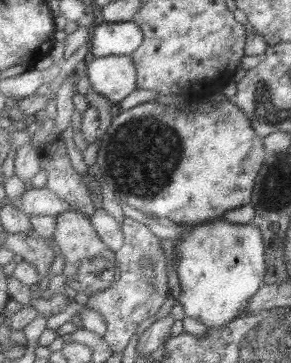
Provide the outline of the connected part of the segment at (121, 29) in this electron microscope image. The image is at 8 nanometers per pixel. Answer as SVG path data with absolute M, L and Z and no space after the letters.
M133 20L100 21L91 28L90 56L132 55L144 42L144 30Z

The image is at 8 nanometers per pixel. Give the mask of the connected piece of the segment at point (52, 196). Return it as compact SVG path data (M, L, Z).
M49 187L35 188L25 192L20 198L13 199L20 210L26 214L36 216L60 216L62 213L74 208L74 204L63 200Z

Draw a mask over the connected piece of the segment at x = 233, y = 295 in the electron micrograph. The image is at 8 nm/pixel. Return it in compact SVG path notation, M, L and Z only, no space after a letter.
M223 218L202 224L182 224L184 234L174 240L178 251L179 302L184 314L200 320L207 327L226 326L236 316L245 314L248 300L255 296L266 274L266 246L260 230L250 224L234 224Z

